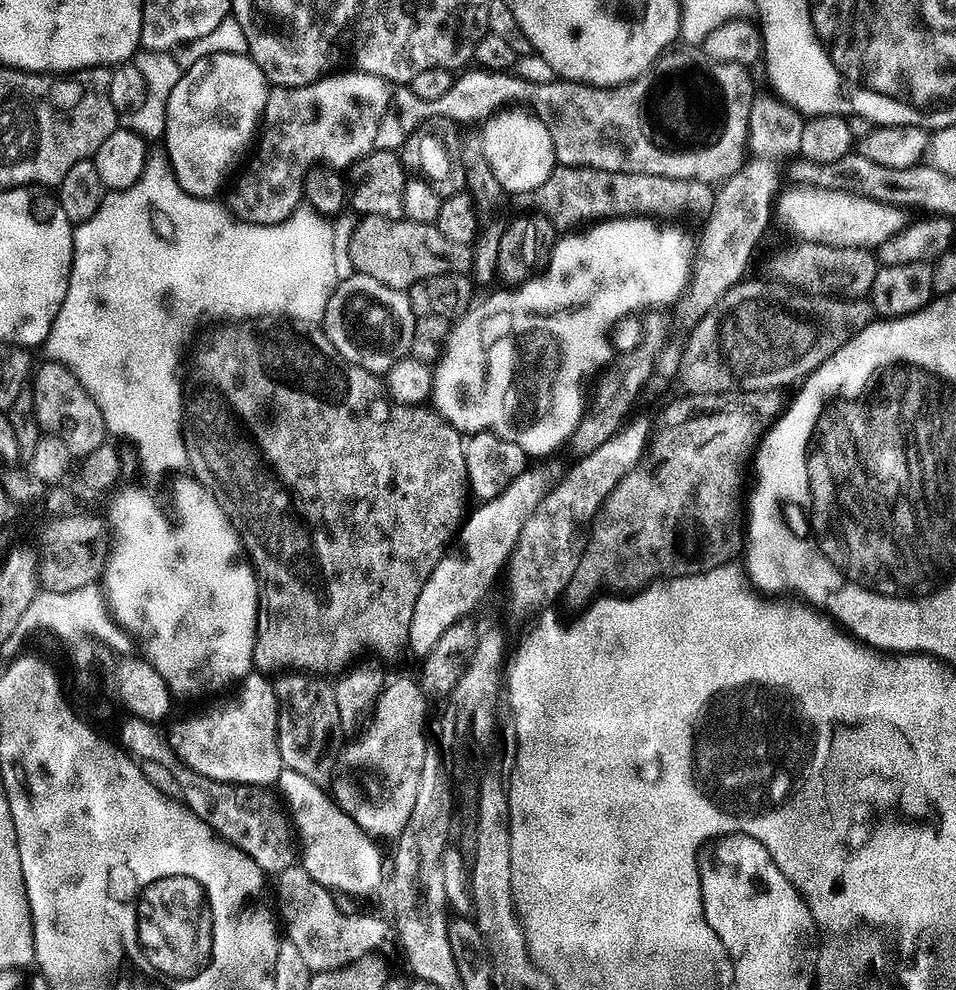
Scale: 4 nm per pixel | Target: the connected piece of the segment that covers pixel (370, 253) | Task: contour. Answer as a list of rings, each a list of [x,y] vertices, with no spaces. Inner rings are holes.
[[[394,216],[363,217],[353,230],[351,252],[355,271],[370,274],[370,278],[378,278],[378,282],[401,290],[438,274],[471,273],[474,259],[469,245],[453,242],[433,225]]]

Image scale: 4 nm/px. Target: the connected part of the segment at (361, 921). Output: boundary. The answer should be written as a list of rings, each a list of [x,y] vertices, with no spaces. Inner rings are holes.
[[[293,866],[282,870],[275,880],[274,900],[278,905],[279,919],[288,923],[287,943],[298,946],[306,966],[313,974],[345,968],[347,964],[375,953],[379,944],[387,942],[388,932],[390,936],[389,921],[387,924],[380,916],[347,916],[336,905],[337,897],[329,889],[314,882],[304,867]]]

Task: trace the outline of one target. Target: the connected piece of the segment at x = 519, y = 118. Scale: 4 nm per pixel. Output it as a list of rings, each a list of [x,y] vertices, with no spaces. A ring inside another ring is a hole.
[[[526,108],[501,110],[493,113],[483,123],[480,132],[483,153],[490,163],[490,170],[497,176],[505,193],[531,194],[538,186],[544,185],[550,174],[558,166],[554,154],[554,142],[545,121]]]

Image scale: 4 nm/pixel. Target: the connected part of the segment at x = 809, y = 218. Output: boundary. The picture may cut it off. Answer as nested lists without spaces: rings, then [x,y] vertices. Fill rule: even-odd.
[[[808,184],[786,188],[777,195],[774,202],[777,221],[780,220],[794,235],[798,236],[797,239],[807,243],[832,245],[835,248],[878,248],[882,242],[904,228],[910,220],[910,216],[907,216],[905,210],[898,206],[892,206],[891,201],[874,199],[869,195],[852,190],[846,192]]]

